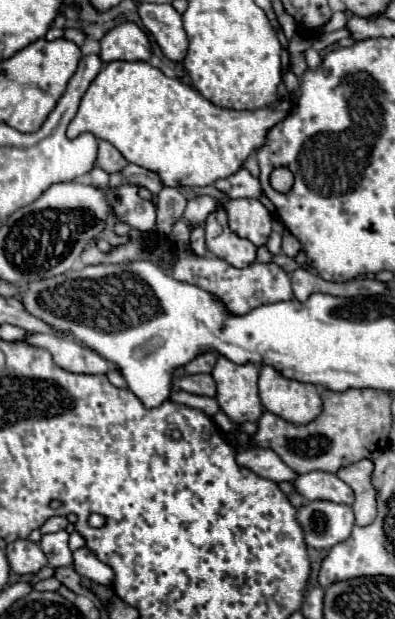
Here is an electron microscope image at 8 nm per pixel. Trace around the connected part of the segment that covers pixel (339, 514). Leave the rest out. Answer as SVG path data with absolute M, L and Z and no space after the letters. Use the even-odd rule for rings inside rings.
M308 502L296 512L296 520L304 532L304 542L318 550L328 550L346 540L354 526L354 512L346 504Z

